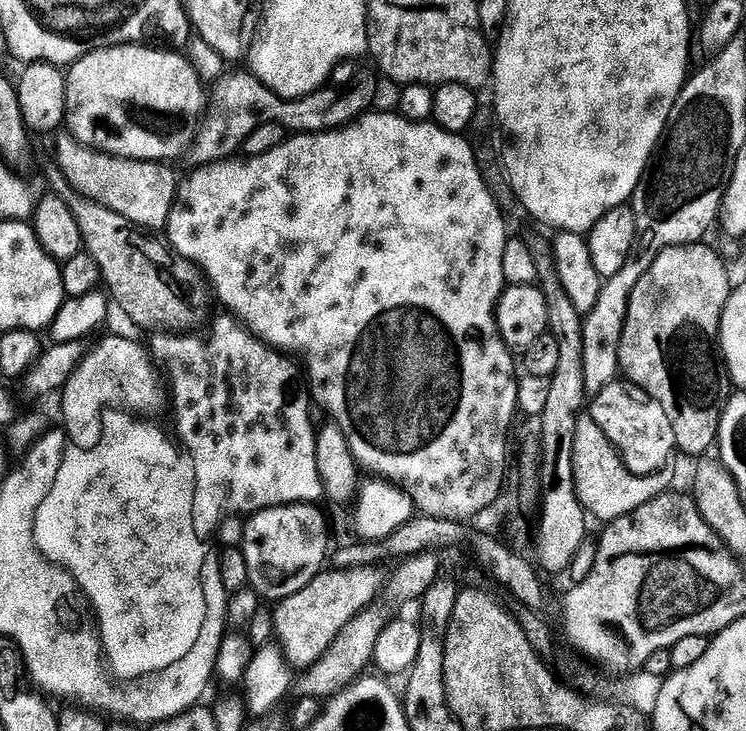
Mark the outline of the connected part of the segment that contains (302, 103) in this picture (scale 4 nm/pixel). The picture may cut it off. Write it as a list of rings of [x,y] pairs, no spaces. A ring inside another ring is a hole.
[[[243,71],[236,72],[233,76],[221,75],[211,85],[210,95],[206,100],[206,111],[200,127],[196,130],[196,138],[186,153],[186,160],[192,163],[193,169],[204,168],[207,164],[218,164],[221,160],[229,159],[233,155],[232,151],[255,130],[259,120],[281,124],[286,130],[285,133],[305,136],[343,128],[345,124],[350,124],[365,115],[369,107],[367,104],[370,104],[370,92],[368,94],[367,90],[358,84],[359,82],[341,91],[339,93],[341,96],[333,104],[320,108],[319,95],[301,96],[299,100],[284,100],[280,96],[275,96],[261,80],[252,75],[251,71]]]

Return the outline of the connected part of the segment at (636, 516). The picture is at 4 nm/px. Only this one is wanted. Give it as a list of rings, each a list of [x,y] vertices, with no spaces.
[[[665,491],[656,496],[646,506],[638,506],[629,516],[620,521],[622,536],[616,534],[612,538],[611,549],[616,554],[628,552],[634,540],[642,540],[648,548],[657,554],[664,552],[680,552],[683,548],[700,548],[699,550],[712,550],[717,547],[718,541],[712,527],[702,518],[695,499],[691,495],[683,496],[680,492]]]

